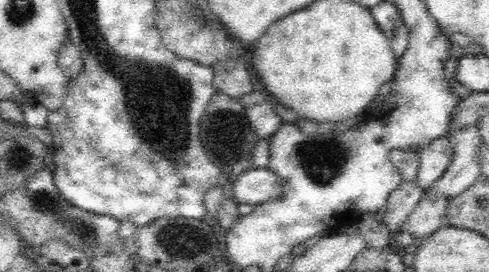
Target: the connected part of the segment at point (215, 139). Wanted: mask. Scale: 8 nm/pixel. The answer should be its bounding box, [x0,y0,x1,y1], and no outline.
[200,92,258,177]

